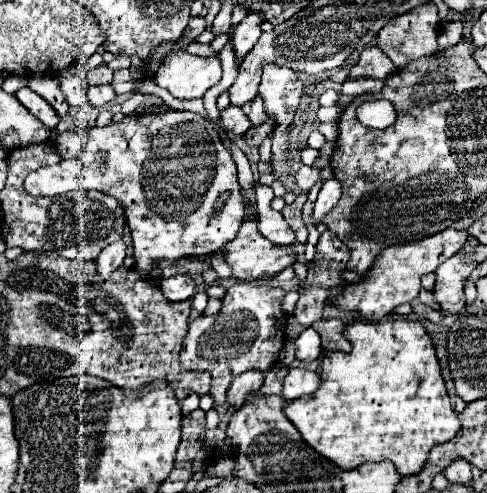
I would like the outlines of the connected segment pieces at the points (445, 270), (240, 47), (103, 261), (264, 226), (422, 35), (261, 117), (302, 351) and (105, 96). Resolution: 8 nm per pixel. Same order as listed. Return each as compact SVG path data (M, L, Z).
M453 258L445 260L445 264L441 264L435 272L435 288L433 288L433 298L437 302L437 306L447 312L447 314L459 314L463 308L455 308L455 300L463 302L465 300L465 280L469 278L471 270L461 270L461 266L457 266L457 262L453 262Z
M257 14L253 16L245 16L233 30L231 36L231 44L233 44L233 52L235 52L235 60L241 62L243 56L255 46L255 42L261 36L261 18Z
M123 240L115 242L115 244L109 244L101 256L97 258L97 270L99 270L99 276L111 276L113 270L117 270L123 260L127 256L127 246Z
M257 182L254 184L254 190L259 217L259 232L275 244L289 246L295 240L295 234L289 228L289 224L285 222L285 218L281 216L281 212L271 210L271 200L274 198L272 188Z
M433 2L415 8L413 12L407 12L403 16L395 16L389 20L377 34L377 46L393 60L397 68L403 68L405 64L435 54L437 52L437 6Z
M257 98L257 100L253 100L253 102L245 104L245 106L241 106L241 110L243 110L243 114L249 118L249 122L253 126L259 126L261 122L267 120L265 110L263 110L263 104L261 104L261 98Z
M305 328L299 334L299 338L295 340L295 352L297 352L297 360L301 360L301 362L313 362L319 358L321 342L313 328Z
M109 84L107 86L91 86L89 88L89 102L93 106L105 106L111 100L115 100L115 92L113 92L113 88Z

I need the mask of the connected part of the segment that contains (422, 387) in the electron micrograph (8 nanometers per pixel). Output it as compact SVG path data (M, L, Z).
M385 320L377 324L351 322L345 328L345 338L353 344L353 350L349 354L329 352L321 360L321 386L317 392L287 402L283 414L315 452L343 470L355 470L365 462L391 460L401 476L419 474L431 448L453 440L461 430L461 422L441 378L431 336L425 332L421 322Z

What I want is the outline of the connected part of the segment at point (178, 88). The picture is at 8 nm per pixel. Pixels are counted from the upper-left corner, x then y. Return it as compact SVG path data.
M185 50L167 54L155 72L155 84L169 90L179 100L203 98L203 94L221 80L221 62L217 56L201 58Z

